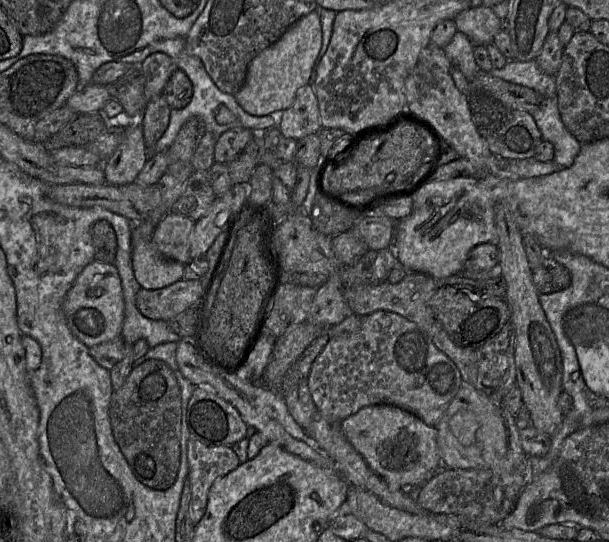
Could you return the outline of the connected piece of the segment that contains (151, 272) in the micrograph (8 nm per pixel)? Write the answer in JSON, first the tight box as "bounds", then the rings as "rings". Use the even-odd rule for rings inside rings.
{"bounds":[131,222,184,290],"rings":[[[152,222],[133,223],[131,261],[135,279],[141,288],[156,290],[167,287],[183,279],[184,265],[165,258],[153,242],[153,231],[157,224]]]}

